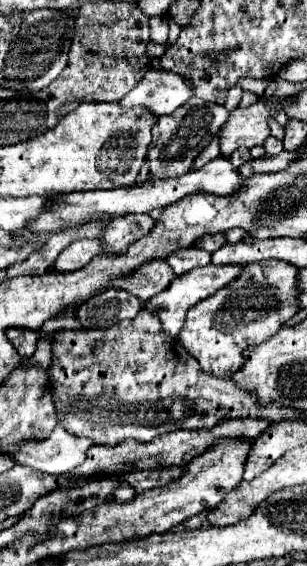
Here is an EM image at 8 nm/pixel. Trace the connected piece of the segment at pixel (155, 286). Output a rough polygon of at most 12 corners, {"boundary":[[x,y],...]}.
{"boundary":[[154,260],[112,288],[146,300],[164,292],[174,276],[168,262]]}

